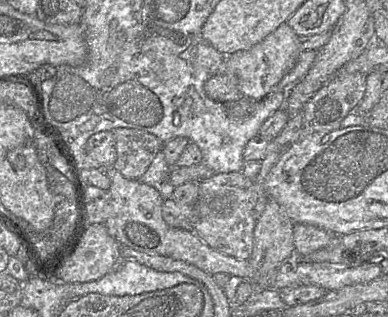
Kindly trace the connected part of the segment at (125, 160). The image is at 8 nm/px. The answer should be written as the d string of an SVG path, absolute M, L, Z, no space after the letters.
M116 128L112 131L116 161L113 169L127 179L139 179L148 169L163 143L153 134L133 128Z

